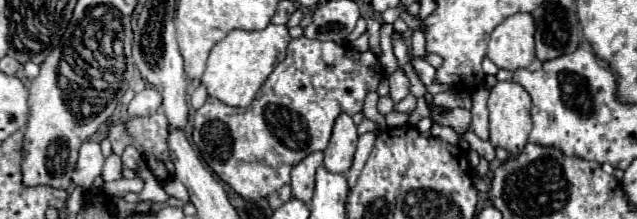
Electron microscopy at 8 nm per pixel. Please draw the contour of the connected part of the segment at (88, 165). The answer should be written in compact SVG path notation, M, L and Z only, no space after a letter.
M86 140L80 148L80 158L78 158L76 170L72 174L74 184L88 190L92 186L94 178L102 174L102 166L104 166L104 156L102 156L100 144L94 140Z

